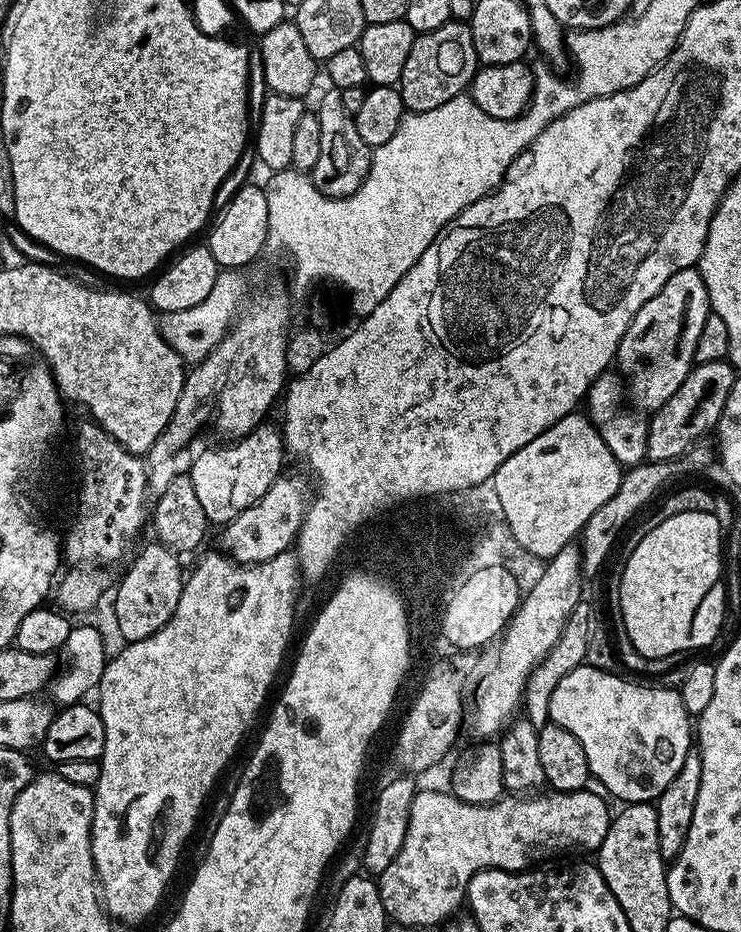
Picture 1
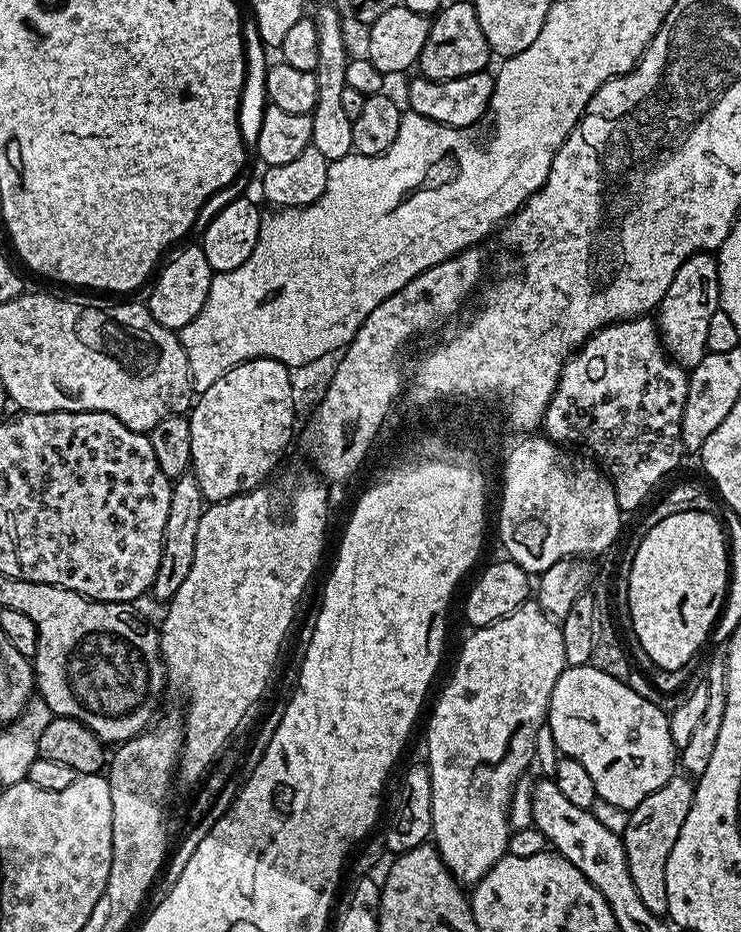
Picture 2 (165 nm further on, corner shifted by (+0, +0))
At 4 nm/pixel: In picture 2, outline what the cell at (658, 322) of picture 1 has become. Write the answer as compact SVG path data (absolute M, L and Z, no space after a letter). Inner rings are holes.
M708 250L696 252L689 260L682 262L682 266L678 266L678 274L674 274L674 282L670 282L670 290L666 290L658 309L660 341L664 343L669 356L684 369L691 370L702 362L704 353L708 351L706 333L710 317L718 311L720 283L716 257Z

